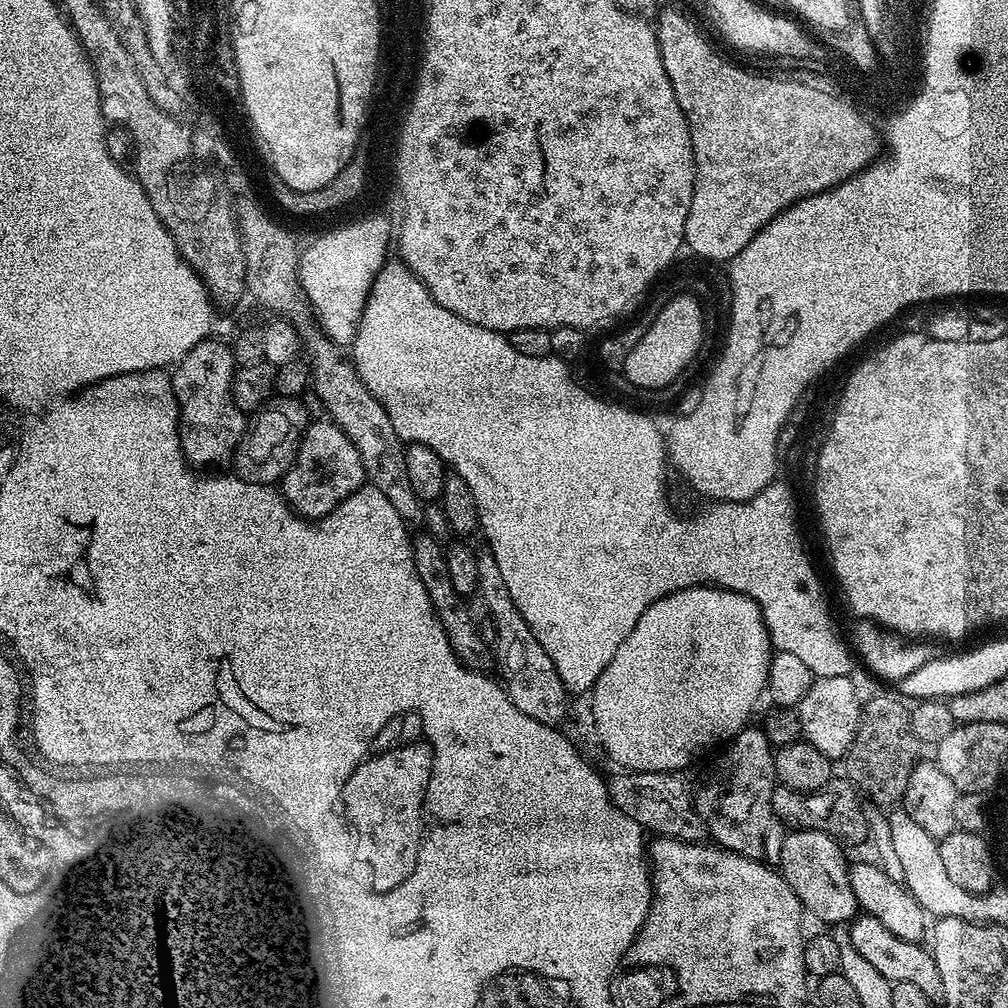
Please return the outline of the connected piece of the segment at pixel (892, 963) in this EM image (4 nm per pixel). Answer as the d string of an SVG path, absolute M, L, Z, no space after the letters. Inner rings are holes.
M868 913L857 915L851 921L848 933L851 944L855 946L862 958L877 967L878 972L886 977L889 983L911 982L925 992L926 998L929 998L934 1006L943 1003L945 991L942 976L938 971L938 964L934 962L931 949L921 943L910 943L905 939L898 938L896 934L891 934L890 930L878 921L878 918L874 918Z

